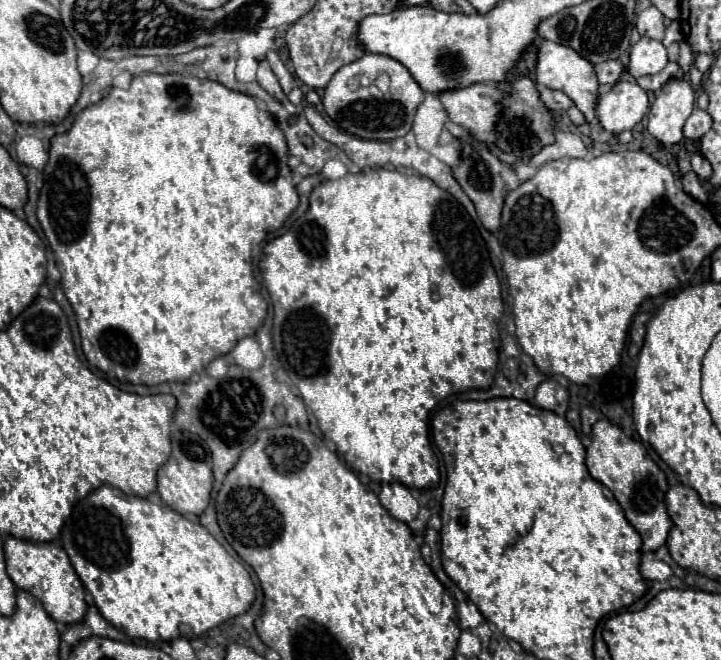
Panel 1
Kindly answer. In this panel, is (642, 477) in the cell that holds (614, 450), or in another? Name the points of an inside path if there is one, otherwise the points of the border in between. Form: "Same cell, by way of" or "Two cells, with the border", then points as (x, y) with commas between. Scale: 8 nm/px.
Same cell, by way of (632, 466)

